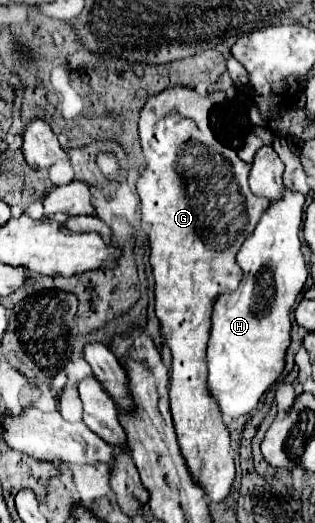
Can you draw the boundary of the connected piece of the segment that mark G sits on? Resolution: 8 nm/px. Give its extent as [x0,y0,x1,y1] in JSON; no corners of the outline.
[136,87,270,501]

